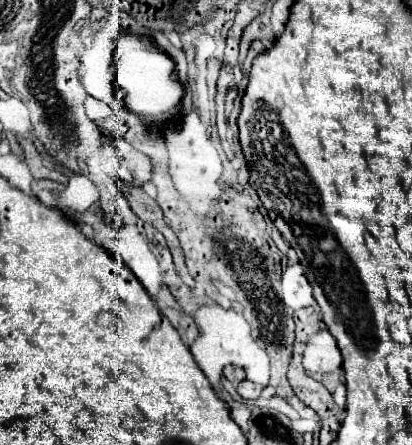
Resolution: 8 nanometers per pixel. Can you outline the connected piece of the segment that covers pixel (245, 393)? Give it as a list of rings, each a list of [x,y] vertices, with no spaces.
[[[243,380],[243,382],[237,386],[239,396],[245,398],[245,400],[255,400],[255,398],[259,398],[259,396],[261,396],[261,390],[263,390],[263,386],[253,384],[253,382],[249,382],[249,380]]]

